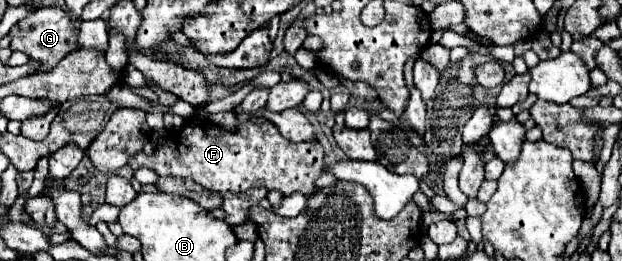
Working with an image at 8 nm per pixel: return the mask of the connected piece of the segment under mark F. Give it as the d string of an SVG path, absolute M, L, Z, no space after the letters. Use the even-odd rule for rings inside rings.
M187 120L169 140L149 158L143 152L129 160L133 170L147 166L159 176L191 178L211 192L245 192L249 188L279 190L283 196L301 192L311 196L317 192L315 180L323 172L323 146L319 142L291 142L279 134L275 124L263 120L259 124L243 122L237 132L227 132L209 120Z

